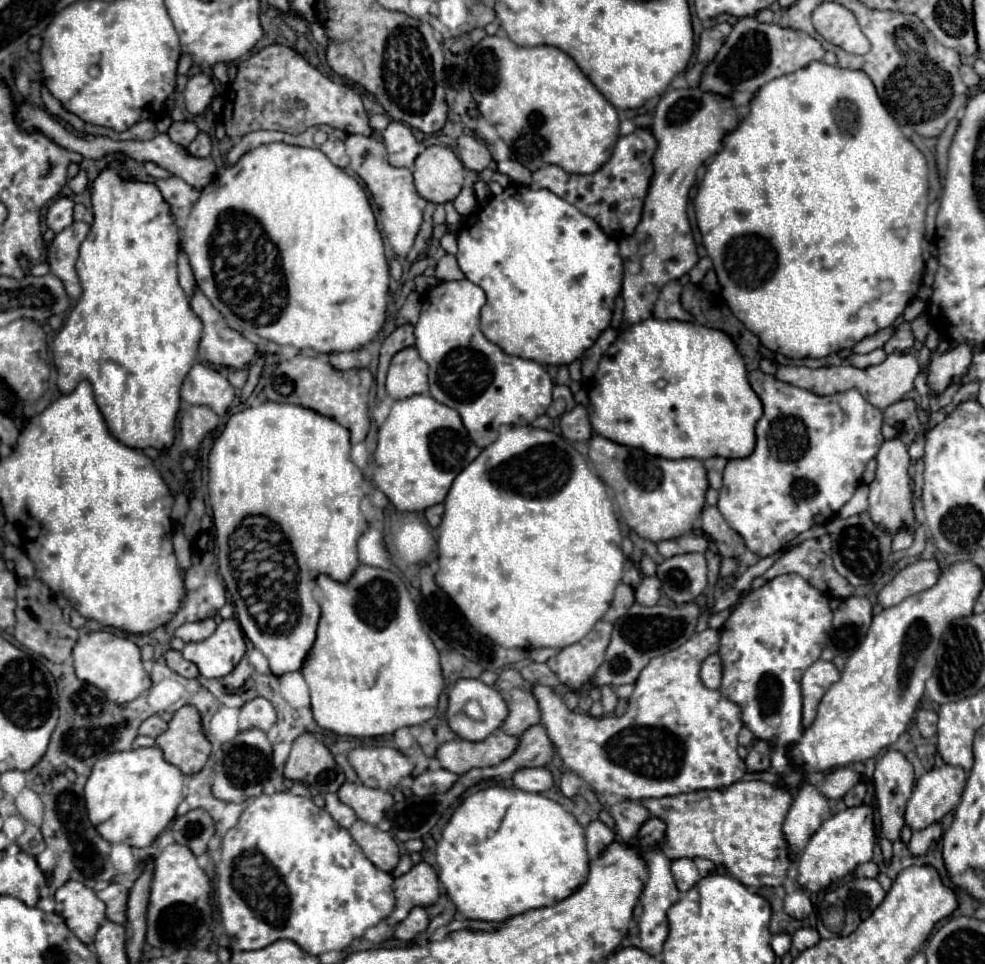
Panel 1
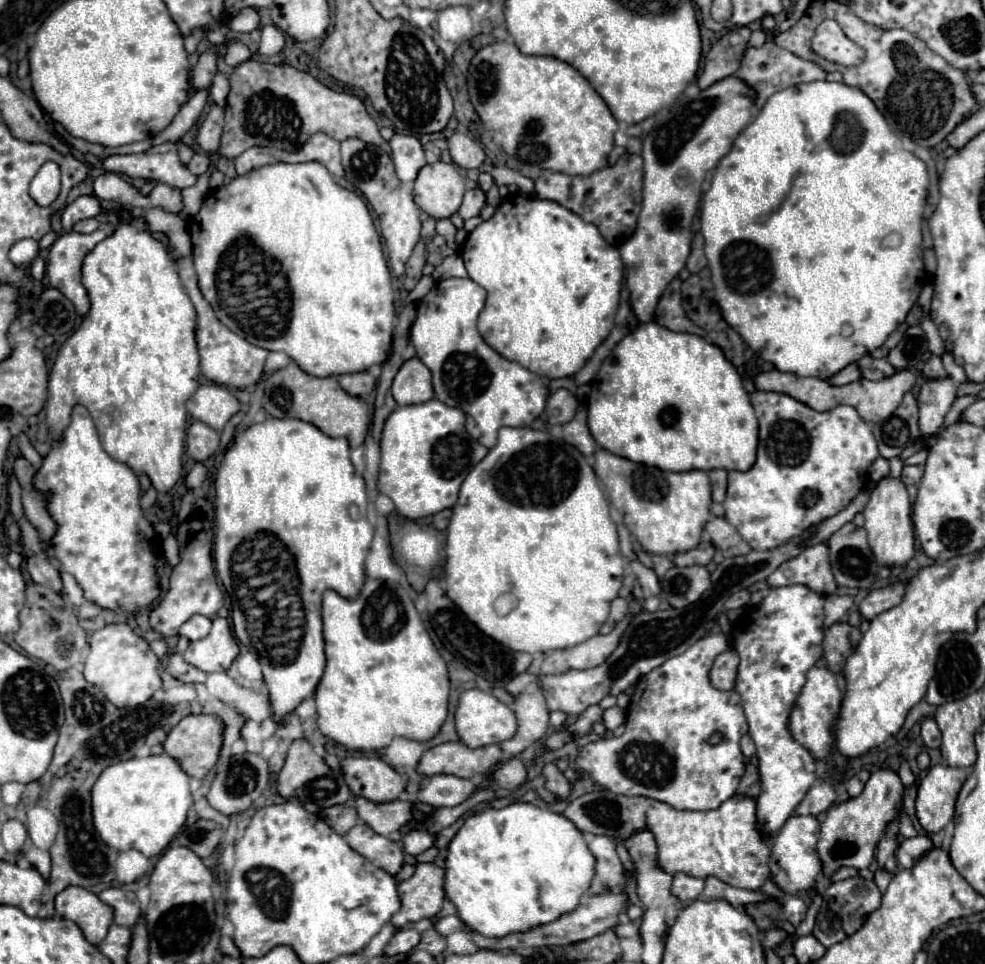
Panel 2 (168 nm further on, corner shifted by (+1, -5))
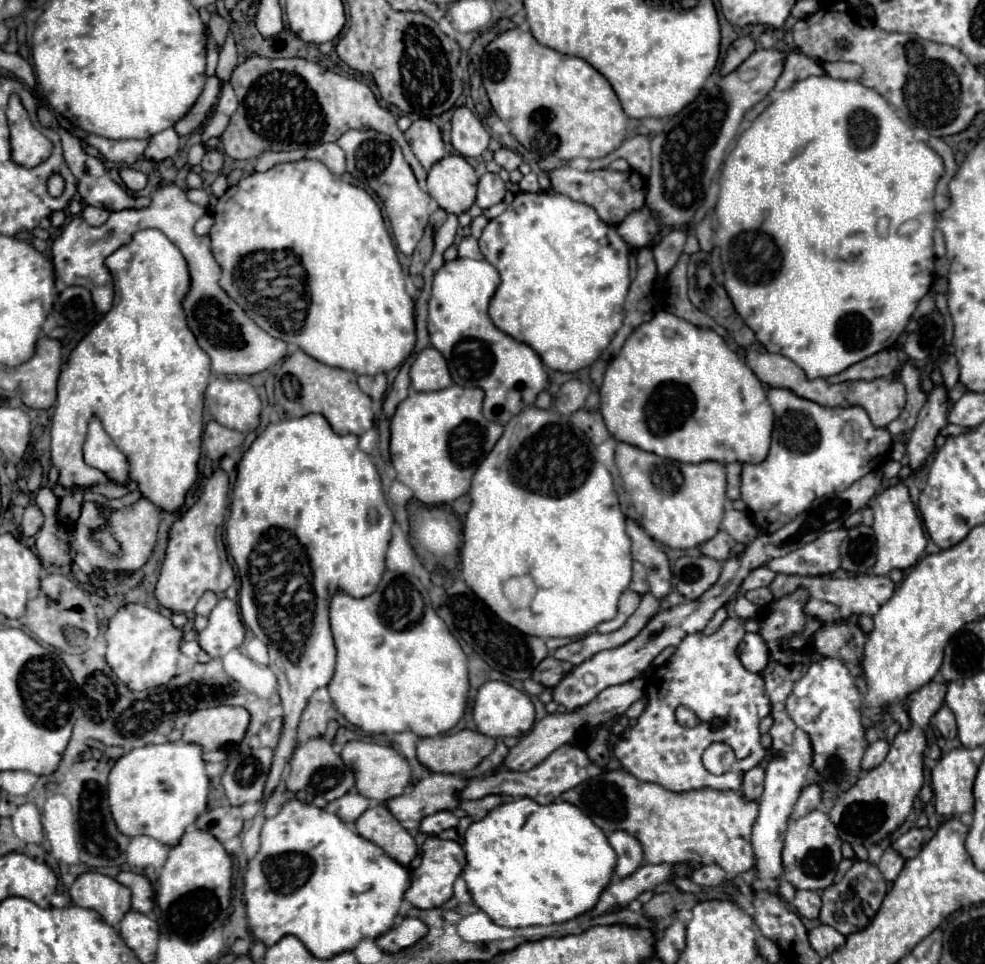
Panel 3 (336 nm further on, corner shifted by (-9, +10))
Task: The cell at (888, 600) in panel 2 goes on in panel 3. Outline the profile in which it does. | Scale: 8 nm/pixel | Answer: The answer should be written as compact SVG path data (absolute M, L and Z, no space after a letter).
M776 574L774 582L770 584L770 592L774 594L774 600L792 594L798 588L808 590L808 600L804 604L804 614L808 618L816 618L824 624L828 622L840 622L846 620L852 614L866 614L866 616L876 616L880 606L892 596L894 592L894 582L888 576L854 576L854 578L832 578L832 576L816 576L816 578L806 578L806 576L788 576L788 574Z

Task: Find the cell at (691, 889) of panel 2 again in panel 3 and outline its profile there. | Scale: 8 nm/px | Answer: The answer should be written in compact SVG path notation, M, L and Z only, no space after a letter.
M710 864L710 866L702 866L700 870L696 870L692 874L692 882L700 884L700 886L718 886L726 880L726 872L716 866L716 864Z

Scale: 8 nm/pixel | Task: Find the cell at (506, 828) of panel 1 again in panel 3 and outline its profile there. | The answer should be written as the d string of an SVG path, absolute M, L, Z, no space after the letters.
M516 798L490 810L482 820L472 822L466 830L464 852L466 868L462 870L462 876L474 904L498 926L506 928L564 924L592 910L604 888L610 884L616 866L616 852L608 844L606 834L596 828L580 808L562 800L542 806L530 798Z

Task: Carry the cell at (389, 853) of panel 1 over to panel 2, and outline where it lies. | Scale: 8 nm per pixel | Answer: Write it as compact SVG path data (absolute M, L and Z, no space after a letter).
M358 823L344 835L346 843L366 857L376 867L384 869L390 875L396 875L404 863L404 853L398 843L390 841L384 835L374 833L366 823Z

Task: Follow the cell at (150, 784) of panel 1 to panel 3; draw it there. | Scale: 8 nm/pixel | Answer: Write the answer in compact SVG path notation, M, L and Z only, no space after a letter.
M166 742L134 748L122 756L108 776L108 802L118 830L126 836L152 836L166 846L176 846L184 830L206 810L208 776L198 744Z

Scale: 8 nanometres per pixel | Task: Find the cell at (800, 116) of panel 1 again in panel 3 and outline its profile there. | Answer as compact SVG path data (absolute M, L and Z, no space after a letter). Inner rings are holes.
M810 76L806 80L798 80L790 90L782 92L778 100L774 100L738 138L734 150L728 154L724 162L724 170L720 176L720 196L716 204L716 244L720 248L720 258L724 270L724 288L750 330L754 330L758 342L768 348L770 354L782 354L798 364L808 380L828 378L840 374L848 366L866 360L868 356L894 346L898 336L906 330L918 302L928 292L934 280L934 246L932 232L936 222L934 210L934 190L936 182L944 174L942 158L924 142L914 138L910 126L906 126L892 106L872 88L862 86L856 80L834 80L830 76ZM880 218L890 220L888 236L882 238L876 232L876 224ZM906 224L916 224L912 232L904 232Z

